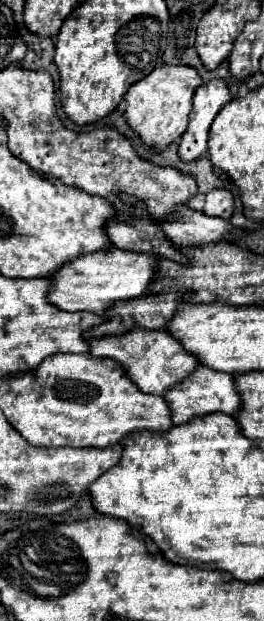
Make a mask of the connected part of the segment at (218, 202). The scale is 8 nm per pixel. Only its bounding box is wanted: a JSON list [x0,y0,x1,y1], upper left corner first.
[204,190,234,220]

